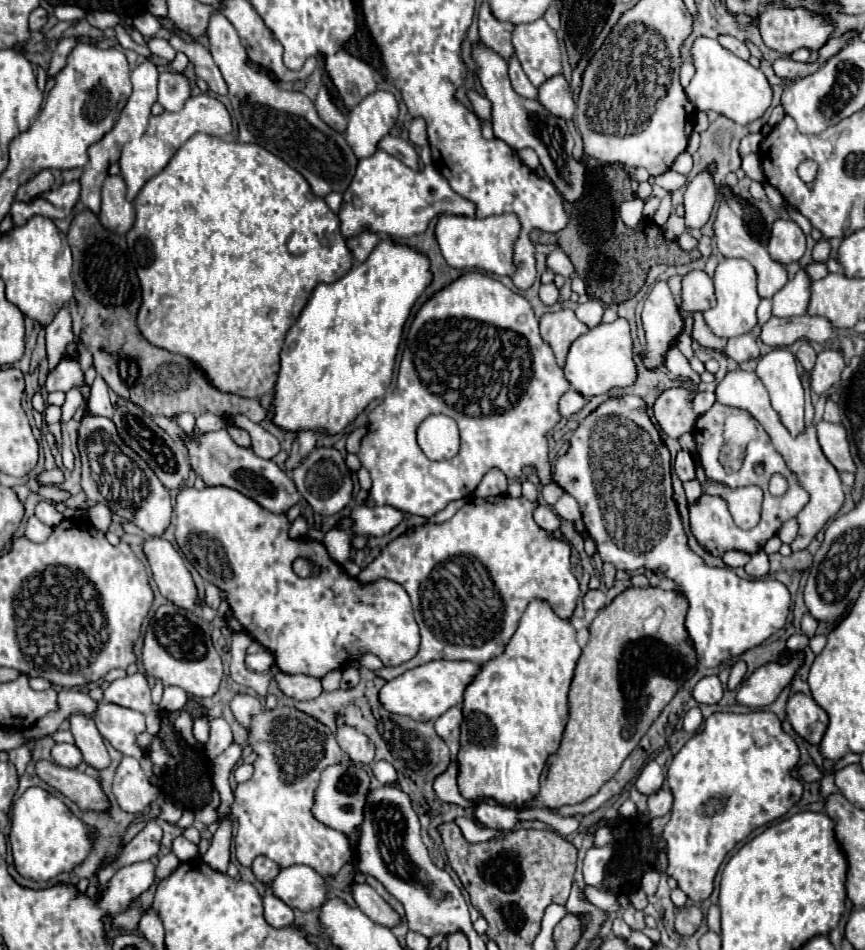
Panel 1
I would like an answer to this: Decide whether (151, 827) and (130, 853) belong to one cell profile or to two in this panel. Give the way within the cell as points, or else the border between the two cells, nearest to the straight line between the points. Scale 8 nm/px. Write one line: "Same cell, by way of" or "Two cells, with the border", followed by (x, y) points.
Same cell, by way of (136, 853)

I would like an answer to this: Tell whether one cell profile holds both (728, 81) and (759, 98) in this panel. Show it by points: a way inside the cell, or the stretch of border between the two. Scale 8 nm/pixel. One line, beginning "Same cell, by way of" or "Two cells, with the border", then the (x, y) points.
Same cell, by way of (742, 89)

